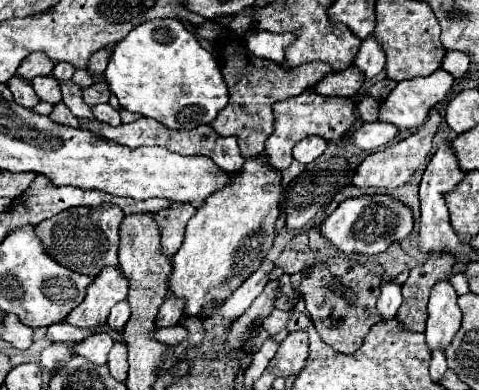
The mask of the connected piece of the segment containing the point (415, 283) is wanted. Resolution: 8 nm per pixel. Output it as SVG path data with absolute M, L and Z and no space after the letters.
M430 256L422 266L412 268L408 280L402 284L404 302L398 308L396 320L404 330L424 332L426 328L426 302L430 298L430 290L438 280L450 278L450 256Z

